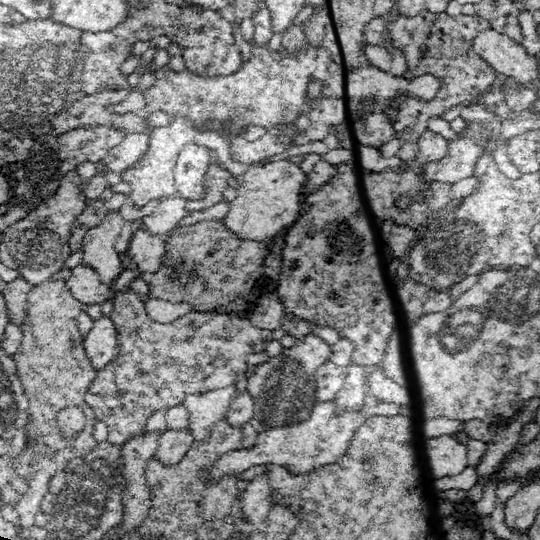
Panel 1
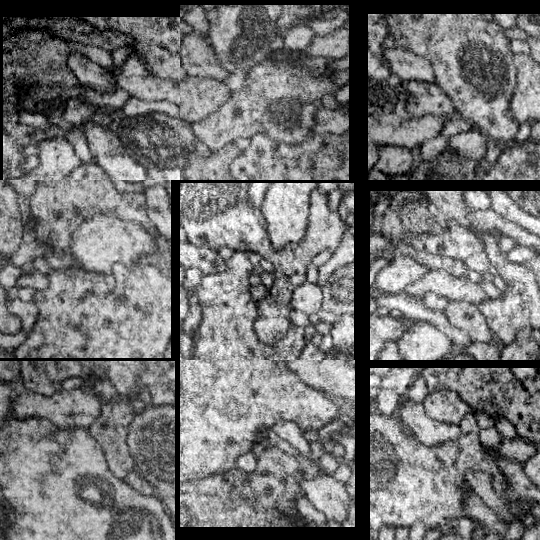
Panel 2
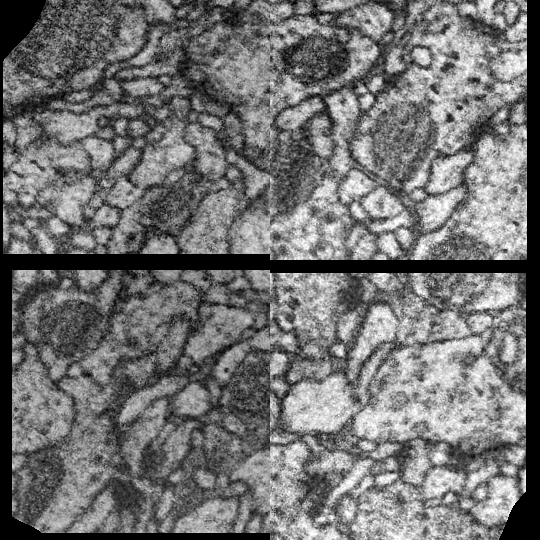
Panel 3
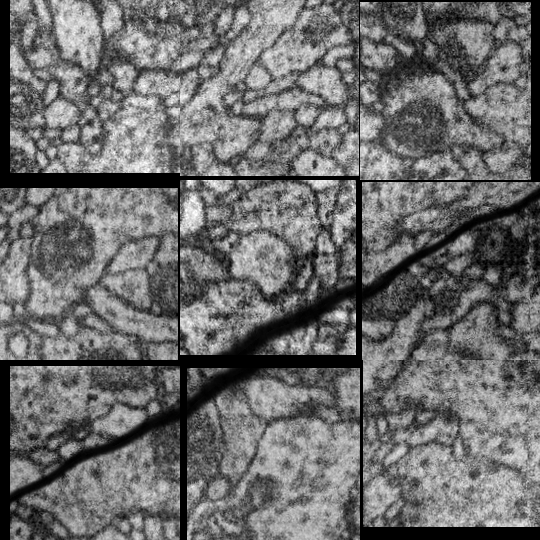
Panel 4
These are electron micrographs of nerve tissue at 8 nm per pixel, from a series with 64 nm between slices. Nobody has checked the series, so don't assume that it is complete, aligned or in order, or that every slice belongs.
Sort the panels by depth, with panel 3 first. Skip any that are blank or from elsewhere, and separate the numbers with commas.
3, 4, 2, 1

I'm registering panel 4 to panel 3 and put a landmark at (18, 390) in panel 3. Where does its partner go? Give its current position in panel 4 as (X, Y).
(499, 107)

